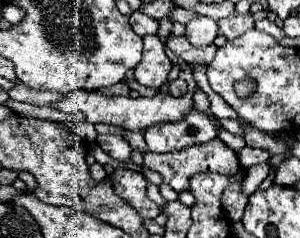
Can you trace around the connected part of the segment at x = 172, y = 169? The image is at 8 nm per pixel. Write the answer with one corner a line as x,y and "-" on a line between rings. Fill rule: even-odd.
210,140
208,144
196,144
196,146
188,146
182,148
178,152
168,152
168,154
156,154
156,152
146,152
144,154
144,166
150,170
156,170
162,174
164,182
174,188
176,192
184,192
188,190
188,180
196,174
196,172
218,172
218,174
226,174
226,176
236,176
240,172
240,162
234,150
230,150
222,140

